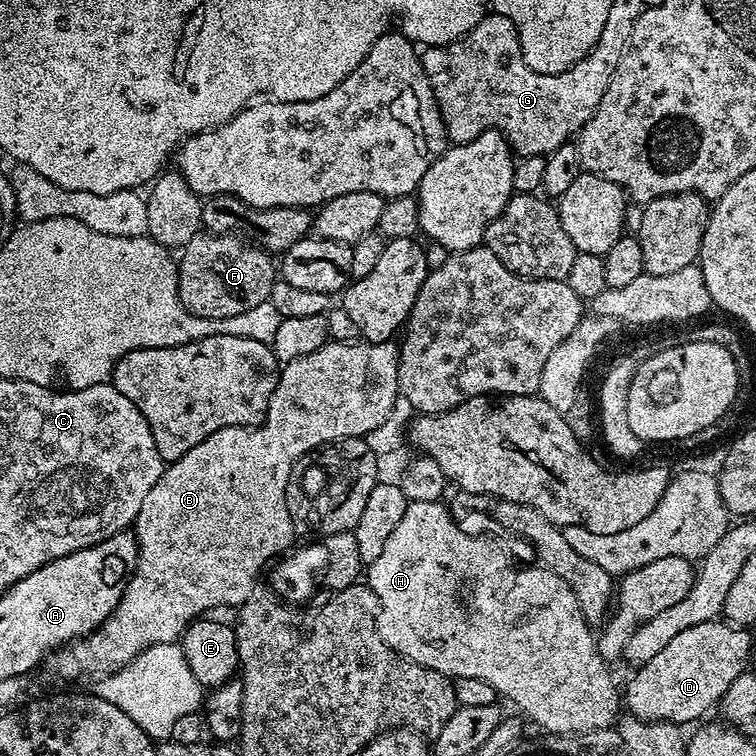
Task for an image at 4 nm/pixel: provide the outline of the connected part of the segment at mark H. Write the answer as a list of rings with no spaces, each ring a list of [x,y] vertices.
[[[440,502],[408,503],[406,514],[402,514],[402,522],[398,522],[398,527],[390,534],[382,554],[378,554],[378,559],[373,564],[367,565],[366,583],[374,590],[380,603],[376,613],[376,625],[381,638],[395,652],[401,652],[407,660],[432,668],[446,677],[482,678],[482,682],[490,682],[497,694],[501,697],[509,696],[538,727],[545,728],[545,733],[553,736],[573,736],[575,732],[593,732],[613,727],[622,712],[622,696],[618,688],[616,692],[616,684],[608,673],[609,661],[600,656],[597,637],[578,606],[578,598],[574,598],[574,590],[570,590],[570,586],[566,586],[566,582],[549,568],[512,568],[507,554],[494,541],[487,540],[484,536],[471,536],[466,529],[459,528],[442,505]]]

